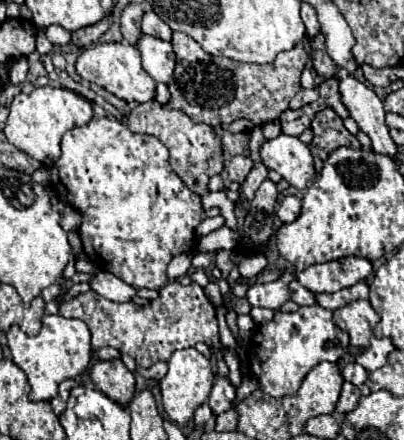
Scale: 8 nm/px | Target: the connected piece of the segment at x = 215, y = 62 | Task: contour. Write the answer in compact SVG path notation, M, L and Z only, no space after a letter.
M174 32L172 46L176 54L176 70L168 84L172 94L168 106L184 112L194 122L204 122L208 126L230 124L238 118L254 122L256 137L250 137L250 158L253 162L260 162L259 148L265 141L260 122L278 118L284 110L288 110L288 102L300 90L300 74L308 60L306 50L302 46L294 46L292 50L280 52L274 62L260 66L236 62L224 56L212 56L184 32Z

